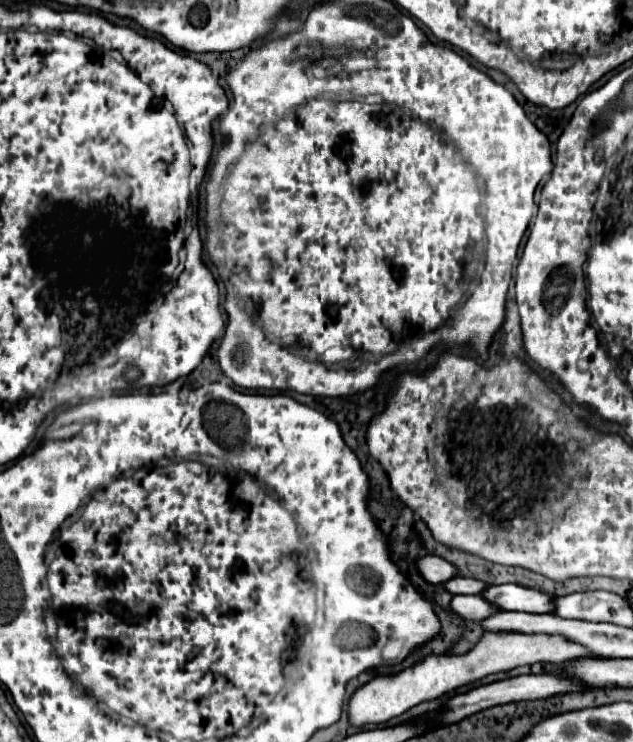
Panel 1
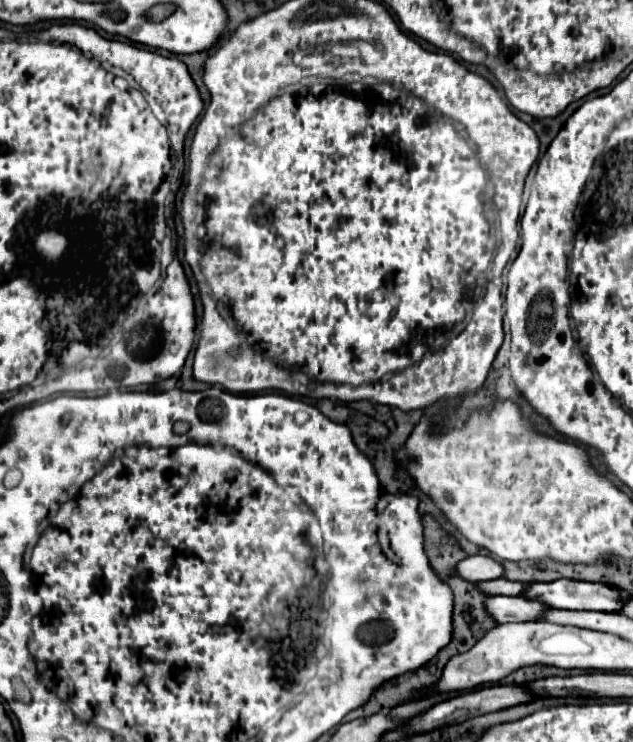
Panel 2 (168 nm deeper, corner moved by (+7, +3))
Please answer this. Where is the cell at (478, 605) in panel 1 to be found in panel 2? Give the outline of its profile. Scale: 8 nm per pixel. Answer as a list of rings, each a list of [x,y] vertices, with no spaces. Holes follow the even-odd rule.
[[[490,596],[486,608],[492,618],[500,624],[504,622],[532,622],[540,620],[542,612],[548,612],[546,604],[534,604],[534,600],[522,600],[522,596]]]

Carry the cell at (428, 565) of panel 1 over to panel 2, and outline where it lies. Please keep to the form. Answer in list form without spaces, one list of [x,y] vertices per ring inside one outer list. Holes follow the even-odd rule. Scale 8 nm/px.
[[[468,556],[466,560],[462,560],[456,568],[458,576],[470,580],[470,582],[482,582],[482,580],[496,580],[502,578],[502,562],[490,558],[490,556]]]

